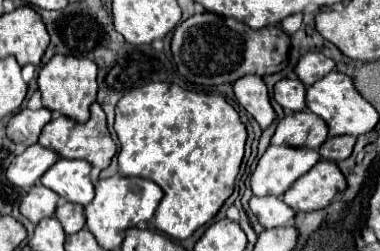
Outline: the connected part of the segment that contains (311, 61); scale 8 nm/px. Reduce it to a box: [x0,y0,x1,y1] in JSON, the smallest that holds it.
[296,52,334,86]

